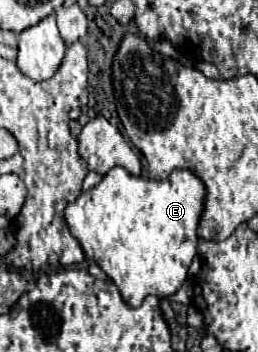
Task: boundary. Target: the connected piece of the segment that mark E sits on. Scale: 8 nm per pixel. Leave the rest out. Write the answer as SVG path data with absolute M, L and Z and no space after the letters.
M111 168L103 180L91 188L83 190L81 196L65 208L65 220L71 234L79 240L87 260L93 260L121 290L123 300L137 308L145 296L153 294L159 298L169 298L175 294L187 278L187 268L197 254L197 226L203 212L205 186L187 168L173 170L167 180L149 180L129 174L125 168Z

